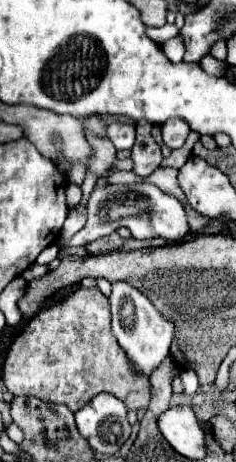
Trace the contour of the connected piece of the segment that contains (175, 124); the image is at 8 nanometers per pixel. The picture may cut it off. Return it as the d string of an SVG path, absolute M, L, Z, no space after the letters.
M171 118L167 120L163 126L161 126L161 134L163 134L163 142L169 146L169 148L181 148L187 134L189 134L189 126L179 120L179 118Z

